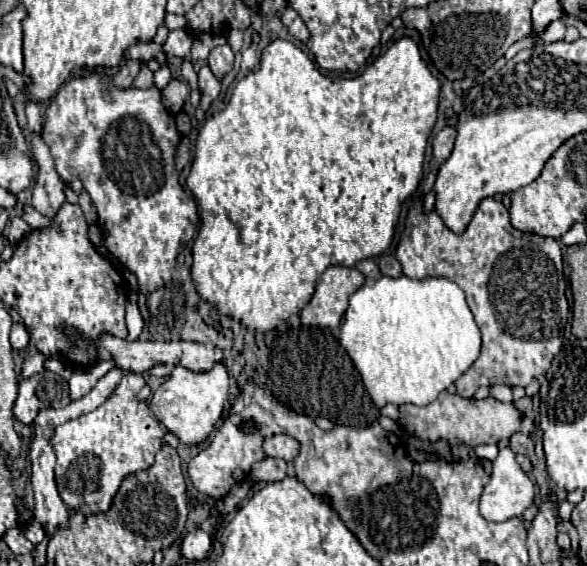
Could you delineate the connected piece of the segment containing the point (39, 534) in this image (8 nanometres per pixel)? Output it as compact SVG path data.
M35 519L31 520L23 529L23 532L28 540L34 545L40 543L45 537L45 531L42 525Z

